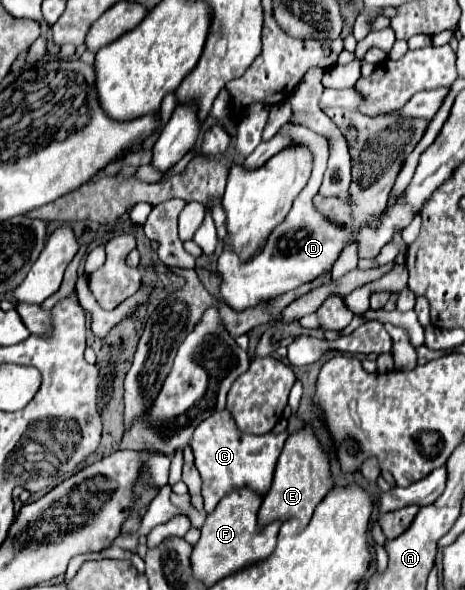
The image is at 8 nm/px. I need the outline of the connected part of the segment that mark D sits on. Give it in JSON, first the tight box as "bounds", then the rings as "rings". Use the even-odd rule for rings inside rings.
{"bounds":[220,161,350,311],"rings":[[[322,161],[314,163],[308,185],[296,197],[286,219],[278,225],[278,229],[272,231],[270,241],[266,241],[266,247],[252,261],[240,263],[238,257],[234,253],[230,253],[228,247],[224,247],[220,295],[234,311],[244,311],[244,309],[256,307],[262,301],[270,301],[276,295],[296,289],[298,285],[316,279],[324,271],[330,271],[334,261],[342,253],[342,249],[348,245],[348,241],[350,241],[348,229],[342,229],[342,227],[326,221],[312,205],[312,197],[316,195],[316,173],[324,171],[324,167],[326,165]]]}

